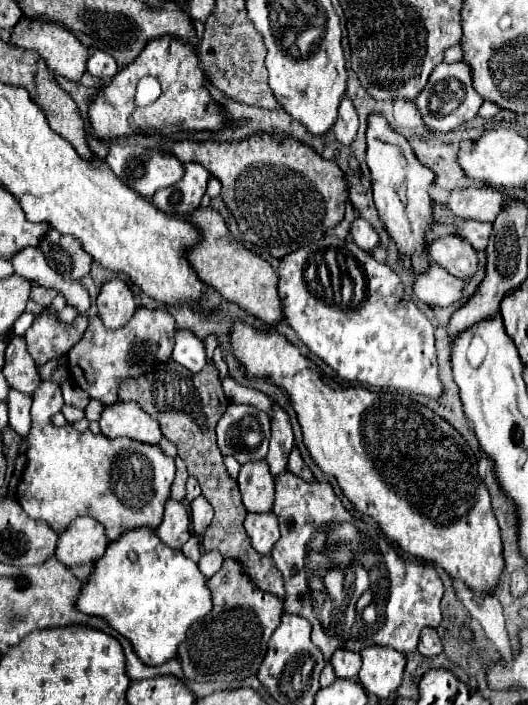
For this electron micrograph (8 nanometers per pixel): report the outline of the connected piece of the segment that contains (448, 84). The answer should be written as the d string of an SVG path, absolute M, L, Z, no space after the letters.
M457 61L457 63L439 63L433 69L433 75L429 77L429 83L425 85L425 91L421 91L421 95L415 99L415 103L421 111L423 123L431 131L437 129L437 131L445 133L445 131L453 131L461 123L467 123L471 119L475 119L483 99L473 89L471 67L465 65L465 61Z

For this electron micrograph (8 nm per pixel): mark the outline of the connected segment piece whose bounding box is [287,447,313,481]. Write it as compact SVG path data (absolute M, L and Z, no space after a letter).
M293 447L291 455L289 455L289 467L287 467L287 469L289 469L293 475L305 479L305 481L311 481L311 479L313 479L313 473L311 473L311 475L305 475L305 463L303 463L303 457L301 457L301 453L299 453L297 447Z

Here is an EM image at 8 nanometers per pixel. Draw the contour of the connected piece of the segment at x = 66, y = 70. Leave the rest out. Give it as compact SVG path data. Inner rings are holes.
M21 19L11 35L13 45L23 47L23 49L31 49L37 51L41 55L41 59L45 61L45 65L49 67L51 73L67 77L69 81L79 81L81 75L85 73L85 63L89 57L89 51L79 43L79 39L65 27L55 25L55 23L43 23L43 21L29 21L29 19Z

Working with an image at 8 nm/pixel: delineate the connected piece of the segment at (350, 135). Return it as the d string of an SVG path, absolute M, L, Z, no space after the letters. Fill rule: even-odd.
M343 97L339 105L339 117L333 125L333 133L337 141L341 141L343 145L349 145L357 135L357 127L359 127L359 115L353 107L353 101L349 97Z

